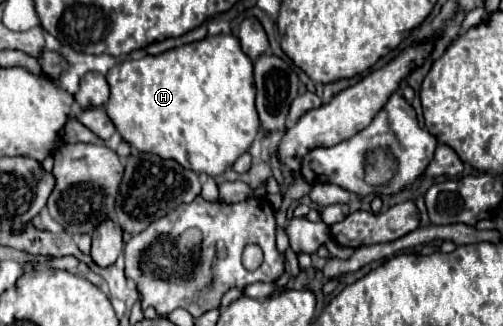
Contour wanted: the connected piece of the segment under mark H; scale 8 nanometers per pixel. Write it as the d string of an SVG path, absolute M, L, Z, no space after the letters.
M207 35L201 41L163 51L159 55L125 59L109 69L107 83L111 87L111 97L105 105L105 111L123 139L137 151L173 159L195 173L207 173L211 177L221 175L251 147L259 131L253 93L253 63L243 53L239 39L233 35Z

